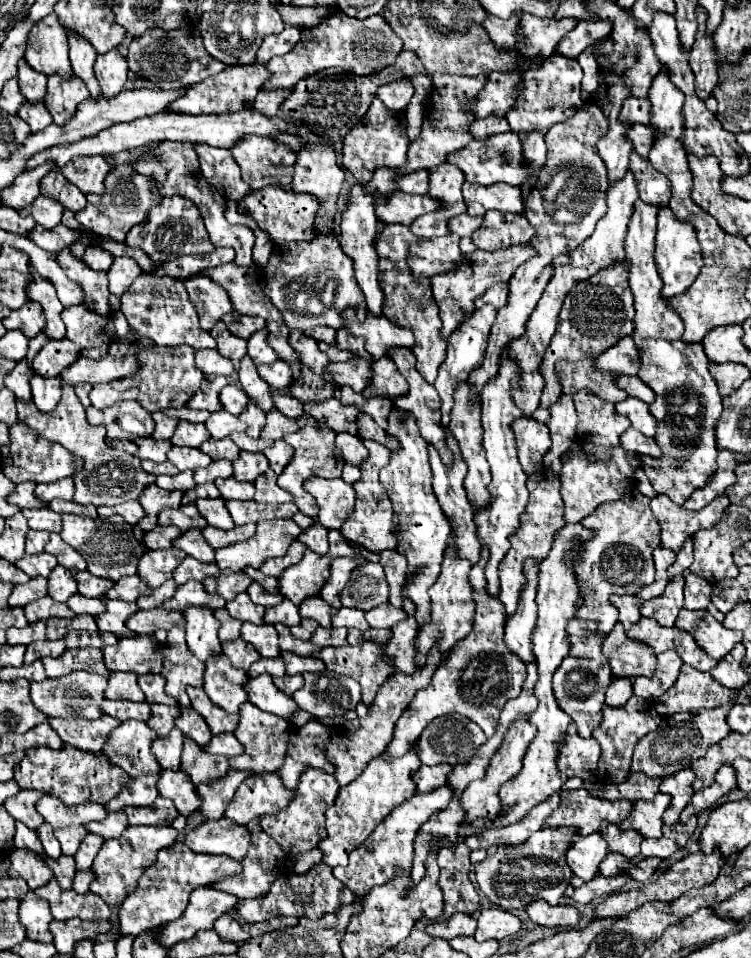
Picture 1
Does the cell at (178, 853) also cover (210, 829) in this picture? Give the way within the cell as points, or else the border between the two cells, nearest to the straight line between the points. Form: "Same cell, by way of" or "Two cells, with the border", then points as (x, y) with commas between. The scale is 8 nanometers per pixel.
Two cells, with the border (183, 840), (183, 842), (193, 852), (196, 852), (197, 854), (225, 855), (230, 856), (235, 860), (241, 861)

